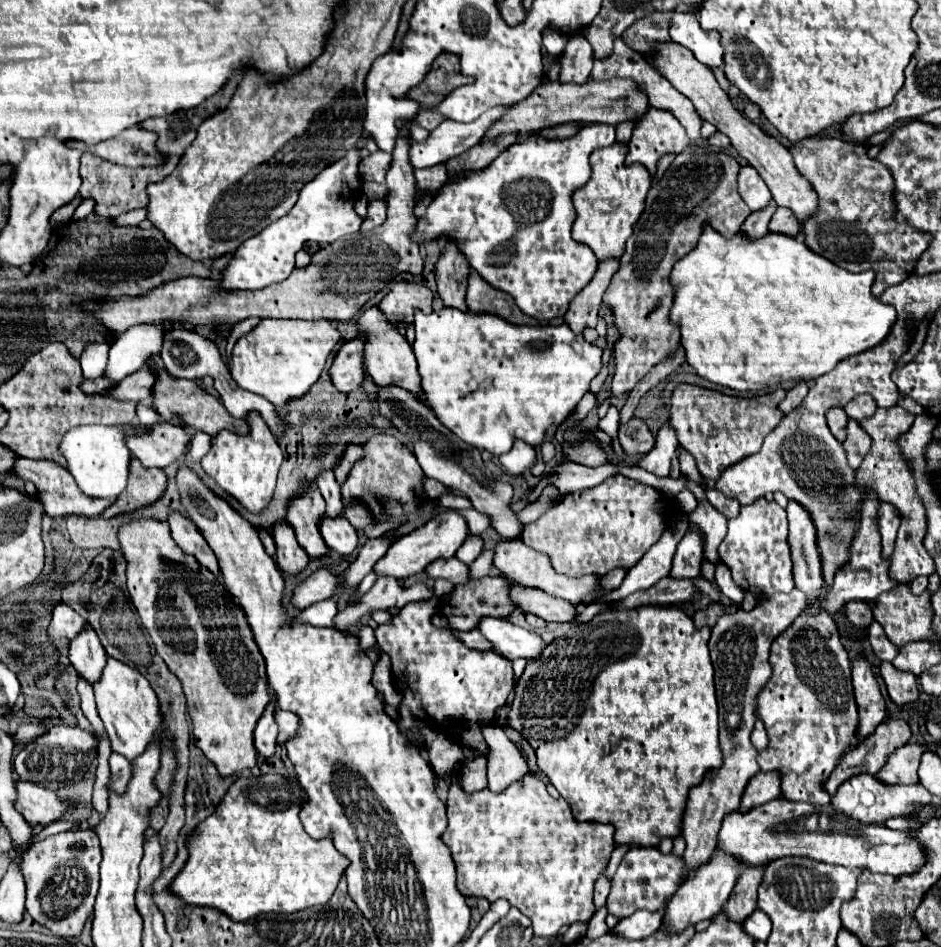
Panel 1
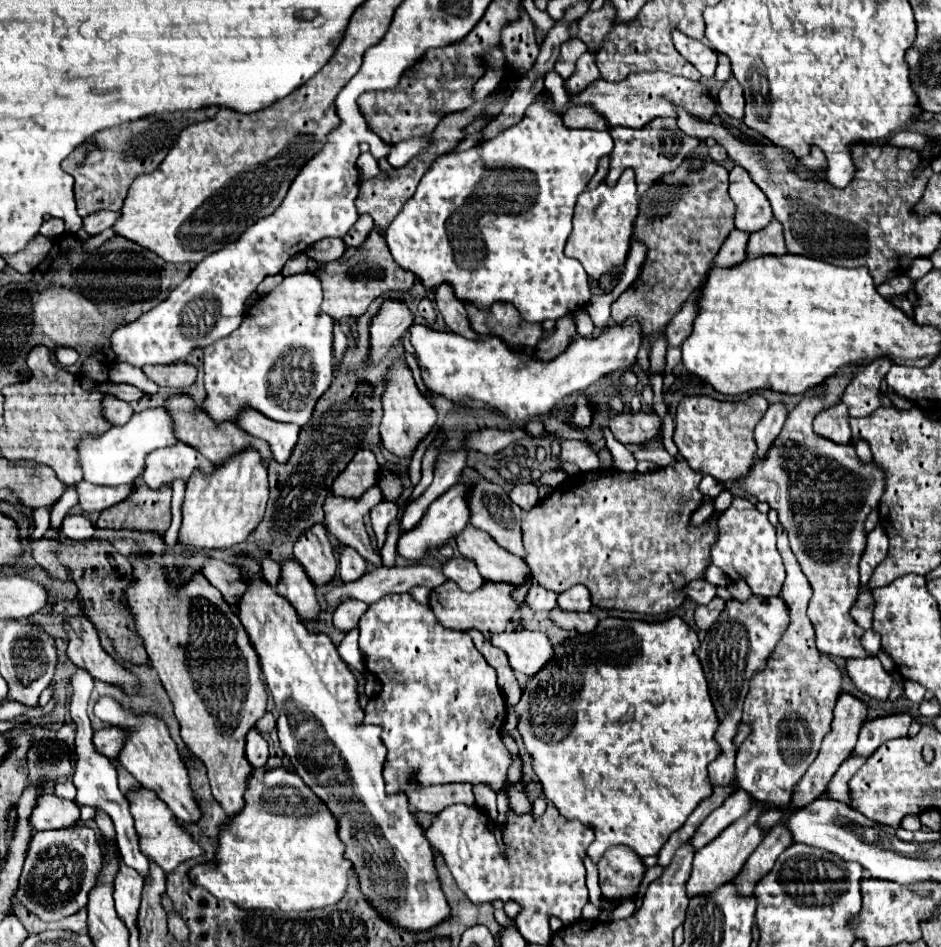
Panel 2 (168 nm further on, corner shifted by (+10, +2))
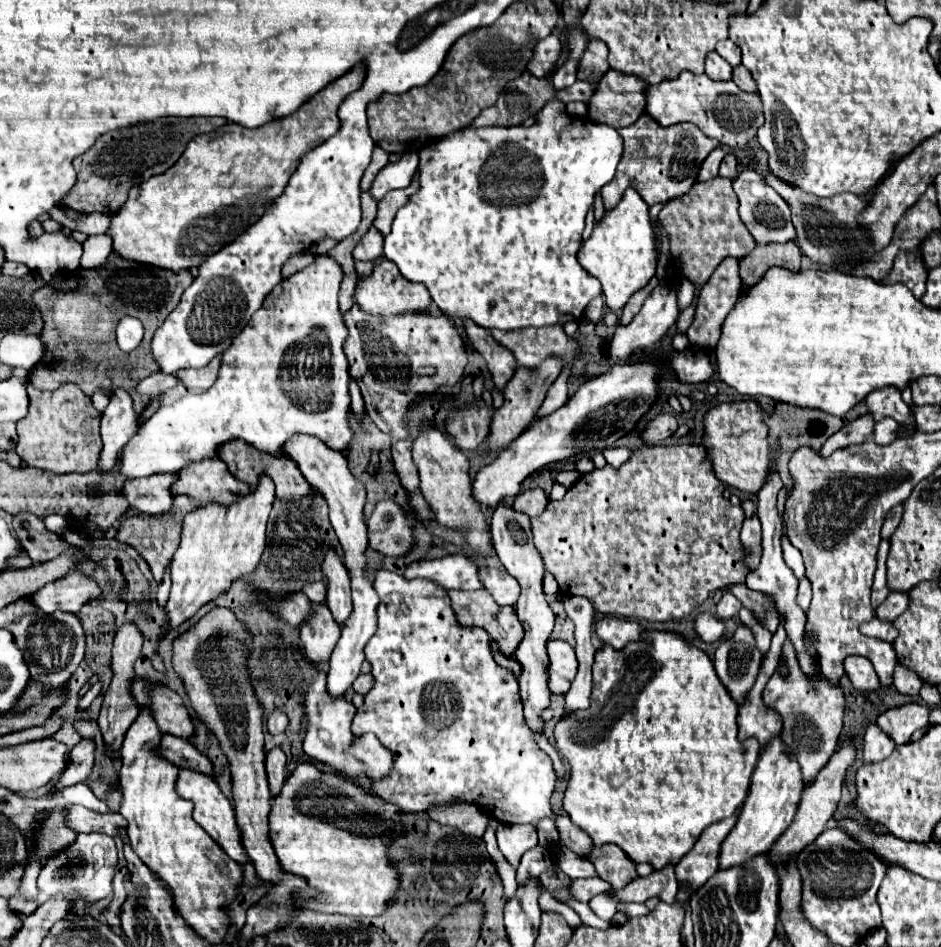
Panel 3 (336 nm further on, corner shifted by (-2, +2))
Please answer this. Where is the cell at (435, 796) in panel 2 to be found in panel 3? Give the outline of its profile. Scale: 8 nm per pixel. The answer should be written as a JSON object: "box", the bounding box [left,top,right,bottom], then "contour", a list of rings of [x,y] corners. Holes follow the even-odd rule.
{"box":[429,804,489,838],"contour":[[[461,804],[461,808],[433,808],[429,816],[433,816],[433,820],[441,824],[459,828],[461,832],[477,838],[485,834],[489,824],[489,816],[485,816],[481,808],[473,808],[471,804]]]}

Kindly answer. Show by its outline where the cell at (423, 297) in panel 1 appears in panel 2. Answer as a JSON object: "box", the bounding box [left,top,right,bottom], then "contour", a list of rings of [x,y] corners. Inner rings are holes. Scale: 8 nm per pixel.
{"box":[367,300,413,362],"contour":[[[385,300],[379,312],[371,318],[369,326],[369,354],[367,362],[379,362],[385,358],[389,348],[403,336],[413,324],[413,312],[403,300]]]}

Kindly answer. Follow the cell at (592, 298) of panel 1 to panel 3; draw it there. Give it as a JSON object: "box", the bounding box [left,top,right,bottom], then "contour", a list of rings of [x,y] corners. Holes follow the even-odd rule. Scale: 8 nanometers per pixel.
{"box":[485,358,561,452],"contour":[[[547,358],[537,372],[529,372],[527,368],[517,368],[515,376],[509,380],[509,384],[505,386],[505,402],[503,406],[495,412],[493,416],[493,422],[491,422],[491,434],[487,438],[487,446],[485,446],[485,452],[495,452],[495,450],[501,450],[505,448],[509,442],[513,442],[535,418],[537,410],[541,408],[543,400],[545,400],[545,394],[547,394],[547,388],[555,382],[555,378],[559,376],[561,372],[561,360],[559,358]]]}

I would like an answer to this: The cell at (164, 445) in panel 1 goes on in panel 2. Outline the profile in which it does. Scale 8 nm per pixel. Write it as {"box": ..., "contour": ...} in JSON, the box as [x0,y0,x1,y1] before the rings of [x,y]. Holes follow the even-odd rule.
{"box":[143,442,213,488],"contour":[[[177,442],[147,454],[143,480],[149,488],[159,488],[161,484],[171,484],[175,478],[187,480],[195,468],[211,472],[213,464],[197,448]]]}

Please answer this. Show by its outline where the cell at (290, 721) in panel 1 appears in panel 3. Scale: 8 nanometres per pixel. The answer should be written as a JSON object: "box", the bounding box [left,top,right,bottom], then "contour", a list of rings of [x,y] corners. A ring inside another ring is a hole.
{"box":[267,710,289,734],"contour":[[[273,710],[269,716],[267,716],[267,730],[269,730],[269,734],[281,734],[285,728],[287,728],[287,724],[289,724],[289,720],[287,720],[287,716],[285,716],[285,712],[281,712],[281,710]]]}

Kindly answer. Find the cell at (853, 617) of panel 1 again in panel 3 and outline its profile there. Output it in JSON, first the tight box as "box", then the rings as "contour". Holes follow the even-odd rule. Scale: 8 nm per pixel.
{"box":[875,592,909,622],"contour":[[[891,592],[887,596],[887,600],[875,610],[875,614],[883,620],[889,620],[893,622],[897,616],[901,616],[909,606],[909,594],[905,592]]]}

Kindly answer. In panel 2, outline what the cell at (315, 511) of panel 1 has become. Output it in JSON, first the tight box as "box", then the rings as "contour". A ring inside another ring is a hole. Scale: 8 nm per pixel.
{"box":[293,524,337,584],"contour":[[[313,524],[309,530],[299,534],[299,538],[295,540],[295,546],[293,546],[293,556],[305,568],[305,572],[313,584],[329,584],[337,572],[337,558],[333,556],[333,546],[327,538],[327,530],[323,524]]]}

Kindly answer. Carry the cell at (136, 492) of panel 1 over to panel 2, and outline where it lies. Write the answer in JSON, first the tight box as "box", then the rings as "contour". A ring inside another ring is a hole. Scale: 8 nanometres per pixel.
{"box":[97,476,171,534],"contour":[[[141,476],[133,480],[133,490],[129,498],[103,510],[97,520],[99,528],[133,528],[133,530],[153,530],[159,534],[165,534],[169,524],[171,524],[171,486],[161,486],[153,490],[143,482]]]}

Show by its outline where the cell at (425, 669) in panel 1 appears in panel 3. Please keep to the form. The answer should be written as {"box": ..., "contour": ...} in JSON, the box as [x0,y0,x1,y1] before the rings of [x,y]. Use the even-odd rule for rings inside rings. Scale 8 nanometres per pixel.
{"box":[353,570,557,826],"contour":[[[379,570],[373,582],[381,598],[379,626],[365,646],[373,688],[363,696],[363,706],[353,718],[353,734],[375,734],[391,750],[393,770],[385,778],[373,780],[369,784],[371,792],[411,814],[429,812],[433,806],[467,802],[507,824],[535,826],[541,818],[551,816],[549,798],[557,776],[549,756],[535,744],[533,730],[525,722],[515,674],[493,660],[489,634],[481,628],[461,628],[453,616],[447,590],[431,580],[407,580],[395,572]],[[445,702],[449,708],[459,706],[459,710],[449,714],[447,708],[445,714]]]}

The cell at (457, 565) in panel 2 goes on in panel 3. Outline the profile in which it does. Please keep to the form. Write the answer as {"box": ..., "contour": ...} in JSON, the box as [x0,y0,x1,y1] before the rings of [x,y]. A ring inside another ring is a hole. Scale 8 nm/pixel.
{"box":[481,568,521,606],"contour":[[[481,568],[481,582],[485,584],[485,590],[495,598],[501,606],[515,606],[521,594],[519,582],[509,576],[505,570],[497,568]]]}

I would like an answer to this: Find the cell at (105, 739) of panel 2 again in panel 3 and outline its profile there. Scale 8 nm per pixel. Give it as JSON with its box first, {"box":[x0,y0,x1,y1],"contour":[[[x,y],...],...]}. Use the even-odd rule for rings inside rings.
{"box":[161,734,215,776],"contour":[[[163,734],[161,754],[169,756],[169,760],[173,760],[181,768],[189,768],[189,770],[195,770],[195,772],[201,772],[207,776],[215,776],[211,760],[205,754],[201,754],[189,740],[181,740],[177,736]]]}

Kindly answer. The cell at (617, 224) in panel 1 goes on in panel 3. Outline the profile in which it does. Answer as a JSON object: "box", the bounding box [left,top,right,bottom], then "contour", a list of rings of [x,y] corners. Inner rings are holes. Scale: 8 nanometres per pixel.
{"box":[577,190,659,312],"contour":[[[627,190],[623,194],[623,200],[611,212],[605,212],[603,222],[593,228],[591,238],[583,242],[577,260],[591,276],[601,282],[607,308],[617,312],[623,310],[627,300],[637,290],[645,288],[647,282],[655,276],[657,256],[659,252],[655,230],[649,218],[649,206],[641,200],[641,196],[637,196],[637,192]]]}

